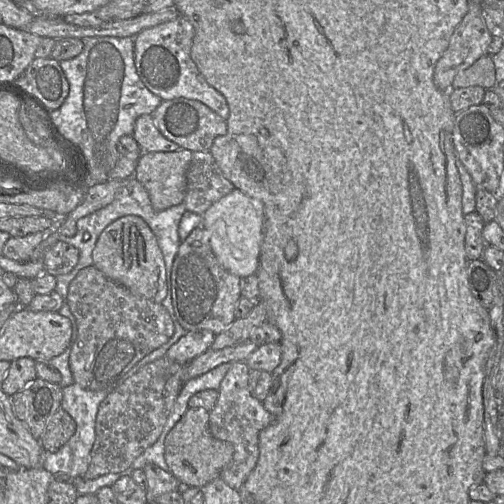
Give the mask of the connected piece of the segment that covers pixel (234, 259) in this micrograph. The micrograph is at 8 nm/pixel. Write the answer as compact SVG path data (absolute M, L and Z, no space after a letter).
M239 189L212 204L203 214L202 227L219 264L239 278L257 274L264 234L264 212L261 204Z

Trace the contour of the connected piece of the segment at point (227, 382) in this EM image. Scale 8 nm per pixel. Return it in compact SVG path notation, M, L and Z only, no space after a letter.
M235 361L221 381L217 404L210 411L210 431L220 440L230 442L234 447L232 461L221 471L222 478L229 486L239 489L259 458L259 434L273 421L273 415L255 398L249 390L250 368L245 361Z

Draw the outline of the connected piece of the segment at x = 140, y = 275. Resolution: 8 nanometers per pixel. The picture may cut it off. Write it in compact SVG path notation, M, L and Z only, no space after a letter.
M126 215L110 223L100 234L92 257L93 265L132 292L157 303L166 297L163 255L155 235L141 217Z

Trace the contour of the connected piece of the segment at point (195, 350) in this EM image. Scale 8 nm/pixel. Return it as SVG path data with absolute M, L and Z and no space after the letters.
M209 330L188 331L167 352L166 356L186 365L211 348L215 334Z

